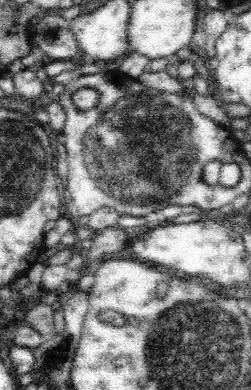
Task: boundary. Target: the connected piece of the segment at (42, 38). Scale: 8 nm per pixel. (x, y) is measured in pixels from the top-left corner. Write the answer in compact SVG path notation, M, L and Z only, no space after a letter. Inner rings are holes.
M46 16L32 26L33 42L54 60L69 60L80 57L79 45L71 32L69 22L60 16Z

